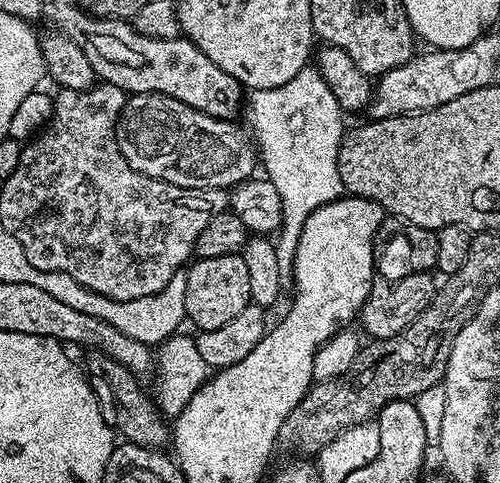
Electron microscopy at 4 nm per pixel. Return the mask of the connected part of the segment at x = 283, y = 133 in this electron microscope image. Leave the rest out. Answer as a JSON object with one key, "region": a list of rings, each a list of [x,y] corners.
{"region":[[[314,68],[300,71],[280,88],[249,91],[248,110],[249,106],[253,137],[262,138],[260,162],[263,167],[267,166],[265,177],[269,178],[276,192],[280,192],[282,228],[277,231],[274,247],[276,260],[280,260],[280,276],[290,280],[294,276],[296,246],[308,216],[312,216],[316,208],[334,202],[344,194],[338,167],[344,112],[336,96],[332,96],[332,88],[328,88]]]}

